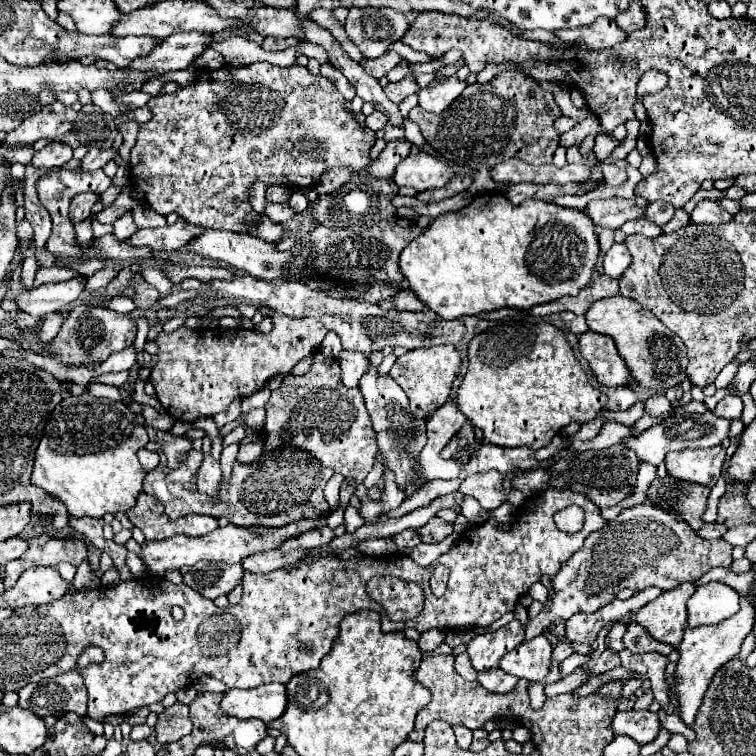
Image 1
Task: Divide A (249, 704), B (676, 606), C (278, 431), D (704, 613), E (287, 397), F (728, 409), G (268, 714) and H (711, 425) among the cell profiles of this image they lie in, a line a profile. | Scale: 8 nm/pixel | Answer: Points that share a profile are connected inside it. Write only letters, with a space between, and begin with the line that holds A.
A G
B
C E
D
F
H

